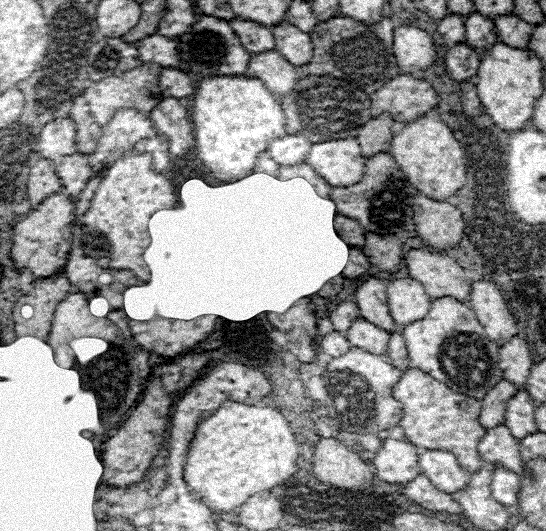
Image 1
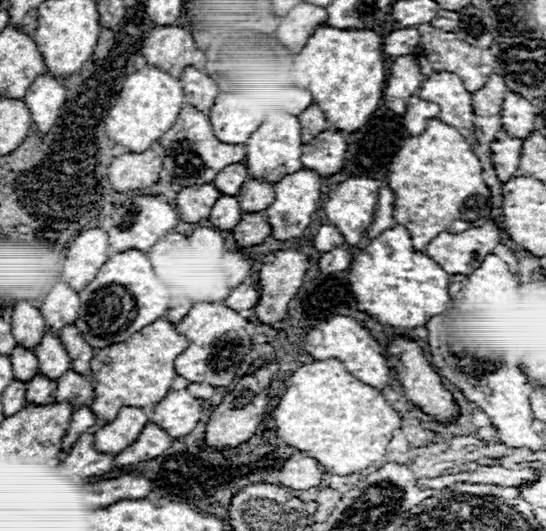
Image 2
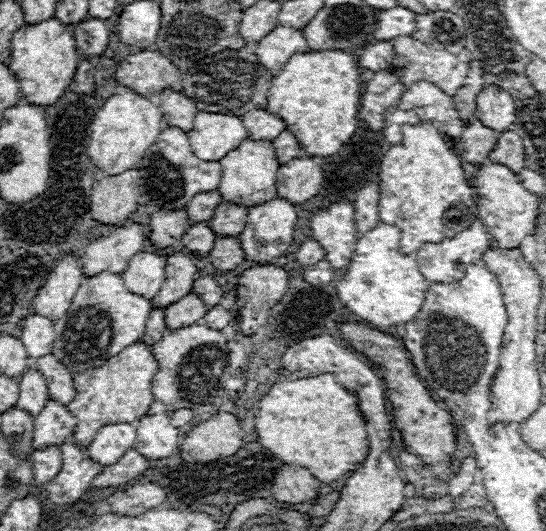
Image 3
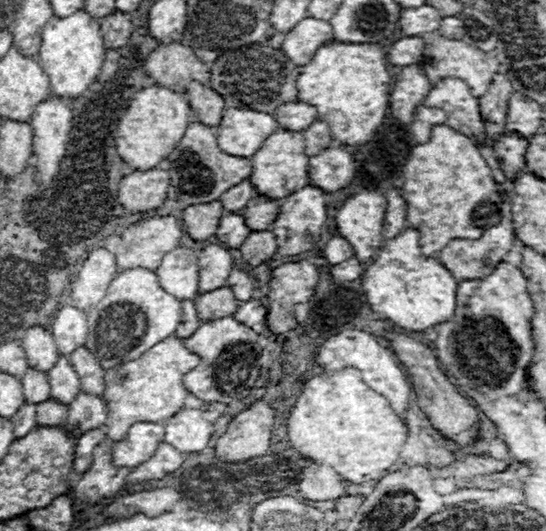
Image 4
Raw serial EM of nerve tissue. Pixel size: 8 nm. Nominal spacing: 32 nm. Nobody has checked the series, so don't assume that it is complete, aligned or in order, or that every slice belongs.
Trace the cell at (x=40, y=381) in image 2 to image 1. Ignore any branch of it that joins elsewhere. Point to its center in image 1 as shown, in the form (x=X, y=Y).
(x=537, y=446)

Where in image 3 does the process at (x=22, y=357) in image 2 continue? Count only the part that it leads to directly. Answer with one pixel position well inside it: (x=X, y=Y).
(x=5, y=394)

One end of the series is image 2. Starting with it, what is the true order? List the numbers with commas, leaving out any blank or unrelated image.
2, 4, 1, 3

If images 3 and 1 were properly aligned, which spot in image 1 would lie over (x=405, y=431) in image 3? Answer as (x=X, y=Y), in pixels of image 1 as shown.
(x=148, y=459)

